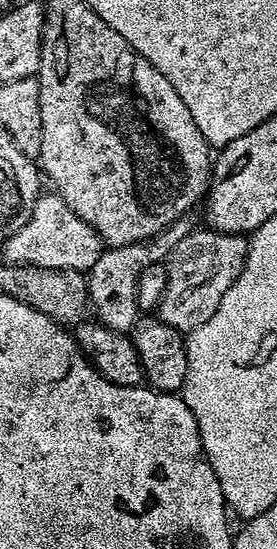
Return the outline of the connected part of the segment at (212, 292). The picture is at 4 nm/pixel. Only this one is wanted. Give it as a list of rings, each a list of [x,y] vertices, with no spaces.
[[[210,227],[202,228],[192,228],[191,233],[173,247],[167,265],[165,291],[157,308],[159,320],[169,323],[169,327],[178,329],[184,335],[201,327],[201,323],[213,319],[213,311],[221,307],[225,291],[229,291],[237,275],[241,275],[247,258],[249,241],[246,236],[218,233]]]

